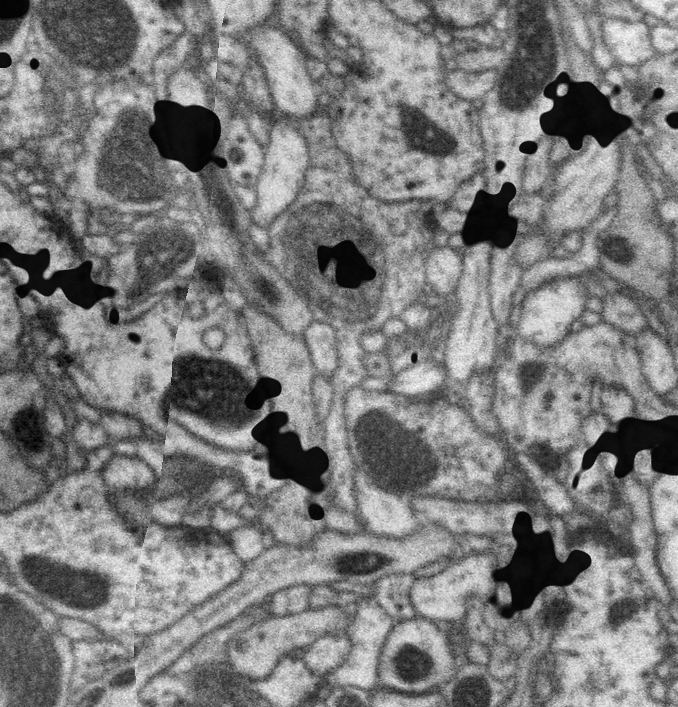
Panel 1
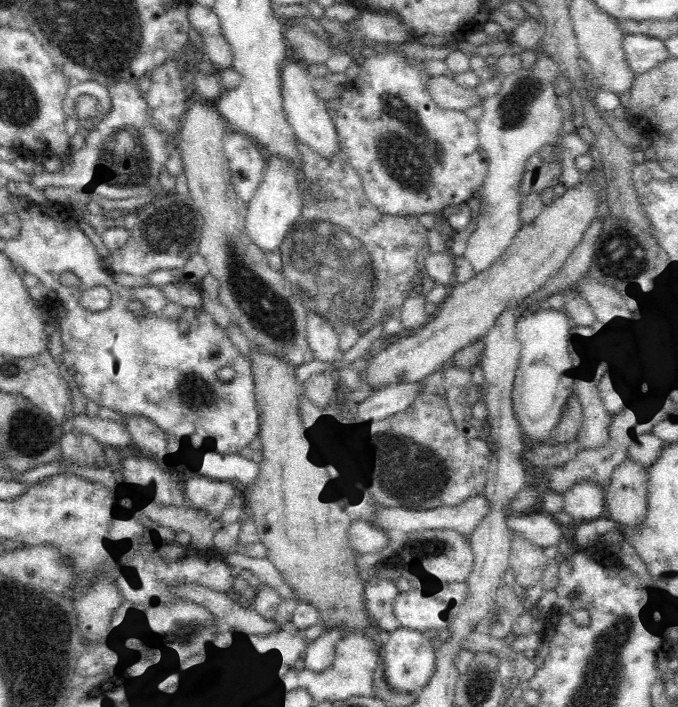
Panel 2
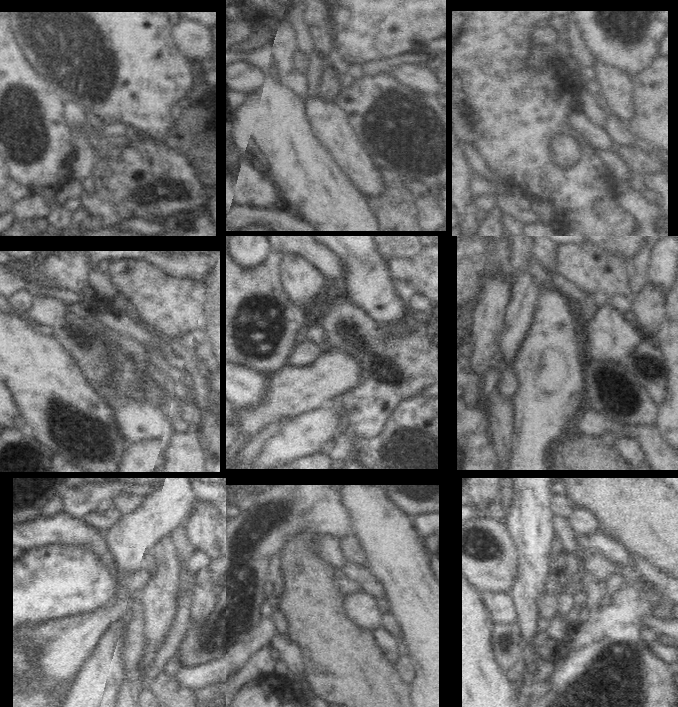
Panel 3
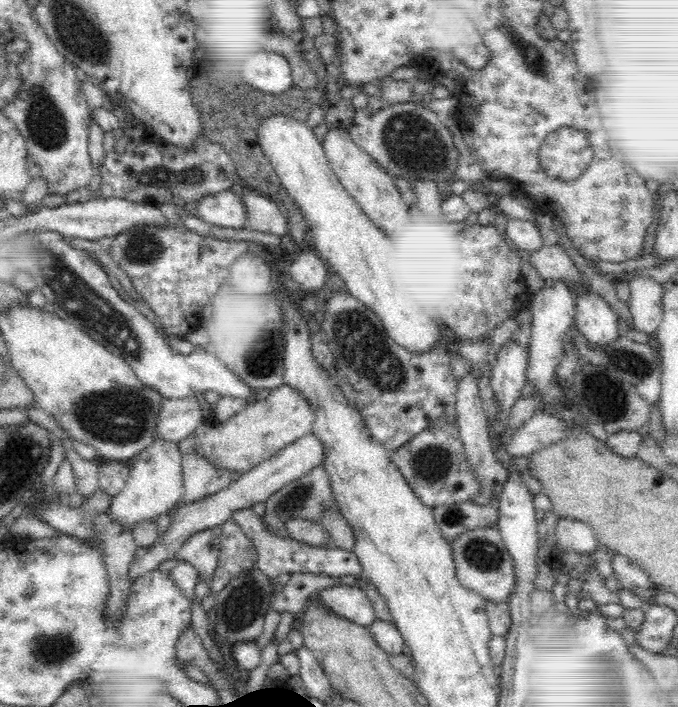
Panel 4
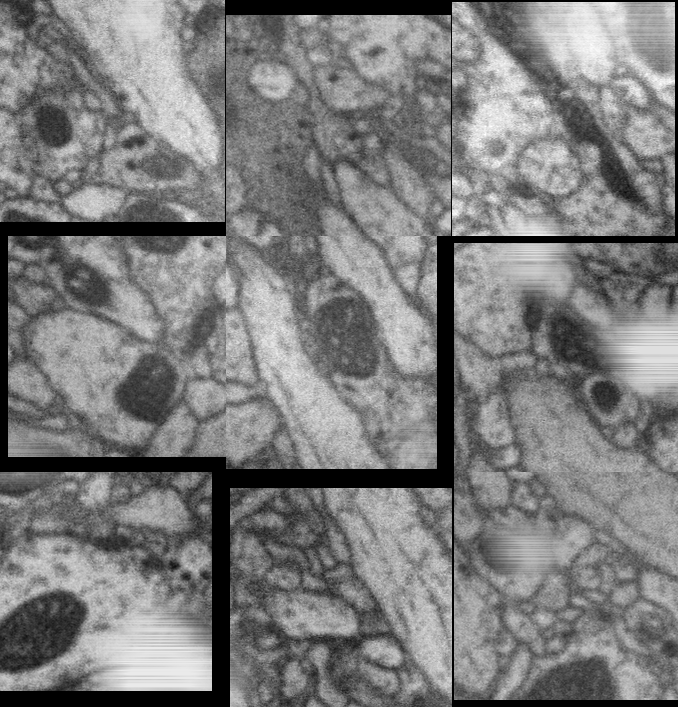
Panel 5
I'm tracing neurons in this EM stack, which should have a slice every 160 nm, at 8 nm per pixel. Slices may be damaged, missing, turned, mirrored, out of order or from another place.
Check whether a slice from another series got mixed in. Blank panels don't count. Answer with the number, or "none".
none

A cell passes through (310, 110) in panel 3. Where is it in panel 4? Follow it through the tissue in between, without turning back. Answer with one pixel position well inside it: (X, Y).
(364, 179)

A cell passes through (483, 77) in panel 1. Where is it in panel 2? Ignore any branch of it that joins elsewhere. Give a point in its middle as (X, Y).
(447, 94)

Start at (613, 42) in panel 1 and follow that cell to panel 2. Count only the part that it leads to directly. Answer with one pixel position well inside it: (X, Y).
(642, 52)

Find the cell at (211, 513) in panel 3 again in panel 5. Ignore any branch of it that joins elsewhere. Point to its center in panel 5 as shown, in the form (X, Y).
(188, 563)

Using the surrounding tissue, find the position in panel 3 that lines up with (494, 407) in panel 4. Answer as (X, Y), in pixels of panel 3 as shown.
(501, 395)

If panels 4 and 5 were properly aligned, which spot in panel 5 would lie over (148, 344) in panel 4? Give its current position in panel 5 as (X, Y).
(155, 329)

